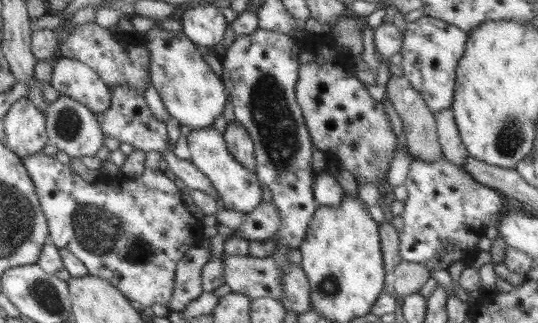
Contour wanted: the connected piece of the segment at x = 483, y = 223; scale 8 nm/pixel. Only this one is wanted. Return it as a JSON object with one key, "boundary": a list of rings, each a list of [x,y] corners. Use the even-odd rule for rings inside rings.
{"boundary":[[[444,157],[431,163],[410,158],[409,175],[403,185],[407,187],[408,198],[401,216],[404,226],[402,233],[399,233],[400,255],[403,261],[421,263],[430,272],[442,268],[447,270],[454,260],[469,264],[477,256],[479,240],[485,237],[488,226],[498,227],[499,217],[518,205],[503,193],[475,181],[465,170],[459,169]]]}

